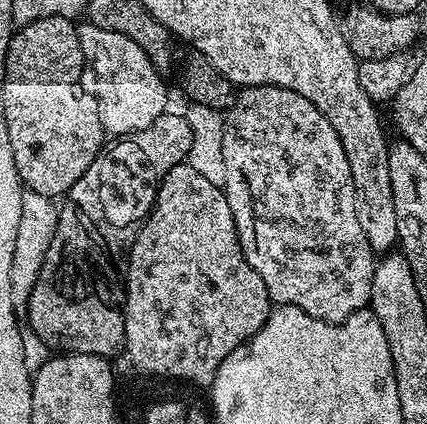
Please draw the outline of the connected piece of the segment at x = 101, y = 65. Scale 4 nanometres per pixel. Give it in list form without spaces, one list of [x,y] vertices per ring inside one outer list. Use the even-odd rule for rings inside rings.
[[[89,21],[78,27],[78,40],[89,74],[90,71],[94,74],[92,94],[98,101],[102,130],[107,136],[121,137],[143,131],[156,117],[167,114],[163,72],[136,41],[122,33],[97,28]]]

